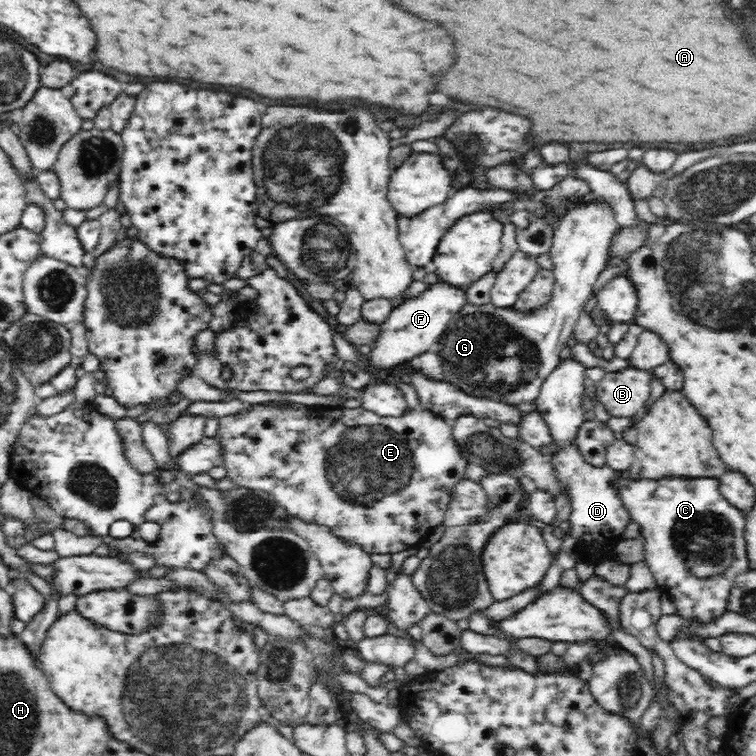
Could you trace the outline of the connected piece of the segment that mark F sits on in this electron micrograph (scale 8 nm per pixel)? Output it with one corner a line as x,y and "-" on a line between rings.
439,280
436,284
428,285
428,288
416,297
396,306
383,322
375,345
366,358
369,369
389,371
422,352
435,349
452,316
467,304
466,292
462,286
452,286
449,282

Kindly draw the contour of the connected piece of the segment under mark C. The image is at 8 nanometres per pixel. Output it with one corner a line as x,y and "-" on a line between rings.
624,477
616,478
616,480
610,480
610,485
616,489
622,505
624,505
624,510
628,511
630,515
630,520
632,523
637,523
640,528
640,534
644,538
644,552
646,564
650,568
650,572
656,579
658,587
663,594
666,594
674,600
674,606
678,615
688,620
702,620
702,623
708,623
713,619
716,619
718,616
721,616
728,606
728,598
732,588
735,586
734,578
736,574
741,574
744,570
748,570
749,560
747,553
747,542
744,536
745,530
745,513
736,508
731,502
728,502
728,499
720,492
719,482
717,478
663,478
659,481
657,480
632,480
626,479

